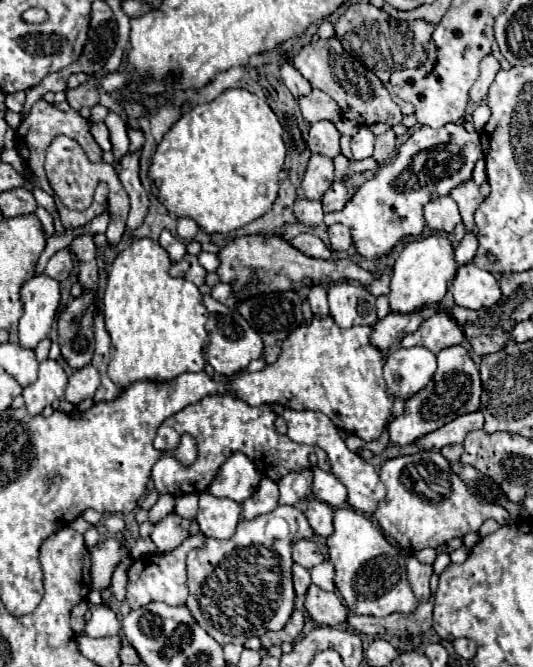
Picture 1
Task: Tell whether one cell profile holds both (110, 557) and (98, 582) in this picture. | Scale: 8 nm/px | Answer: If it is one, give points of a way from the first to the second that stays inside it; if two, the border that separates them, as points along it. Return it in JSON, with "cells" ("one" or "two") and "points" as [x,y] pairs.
{"cells":"one","points":[[104,570]]}

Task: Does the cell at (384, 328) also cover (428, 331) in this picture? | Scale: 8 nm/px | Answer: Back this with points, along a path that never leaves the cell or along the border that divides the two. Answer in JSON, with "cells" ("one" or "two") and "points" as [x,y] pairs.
{"cells":"two","points":[[400,343],[406,335],[416,332],[418,327],[430,315],[435,313],[435,308]]}

